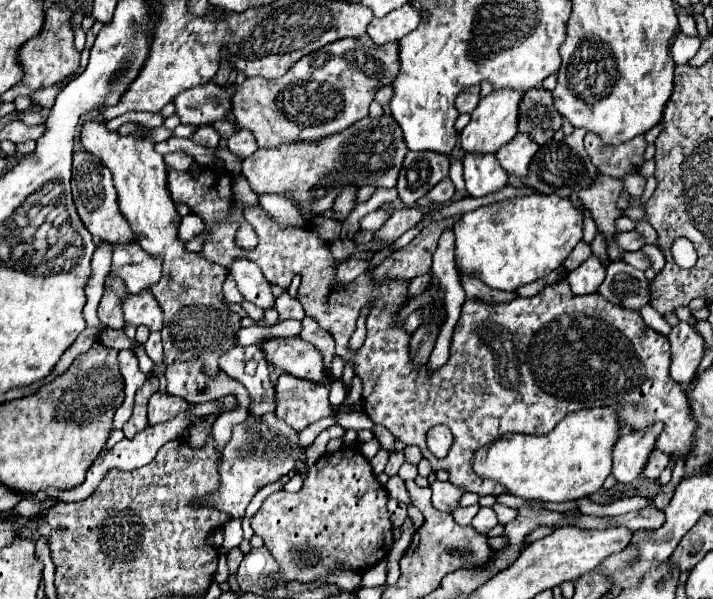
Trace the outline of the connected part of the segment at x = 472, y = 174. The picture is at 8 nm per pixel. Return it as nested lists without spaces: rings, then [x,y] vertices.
[[[467,152],[463,158],[463,168],[465,168],[465,188],[469,196],[475,198],[501,190],[509,178],[509,174],[497,164],[497,158],[493,154],[477,156]]]

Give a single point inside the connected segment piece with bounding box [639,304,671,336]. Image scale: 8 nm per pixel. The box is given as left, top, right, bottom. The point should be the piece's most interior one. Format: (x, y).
(650, 315)

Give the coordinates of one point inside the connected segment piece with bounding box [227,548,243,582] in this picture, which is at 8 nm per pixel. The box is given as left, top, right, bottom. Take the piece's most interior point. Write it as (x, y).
(234, 558)

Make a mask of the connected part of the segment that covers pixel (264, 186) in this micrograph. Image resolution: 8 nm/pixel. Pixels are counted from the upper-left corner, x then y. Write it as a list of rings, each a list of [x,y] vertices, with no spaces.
[[[391,114],[365,118],[345,128],[345,132],[327,136],[315,144],[279,144],[277,148],[259,148],[243,160],[243,176],[257,194],[279,194],[291,198],[299,208],[311,214],[323,214],[333,206],[341,188],[349,184],[393,188],[403,166],[407,148],[399,124]]]

